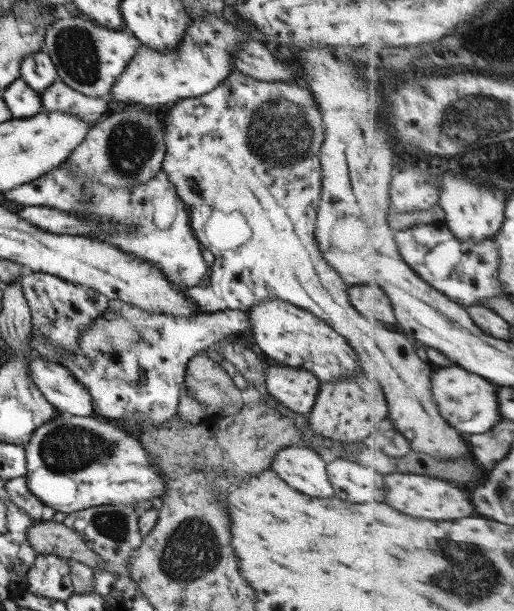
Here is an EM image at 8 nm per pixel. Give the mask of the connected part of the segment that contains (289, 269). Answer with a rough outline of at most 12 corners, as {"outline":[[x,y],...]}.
{"outline":[[238,71],[168,104],[161,170],[214,260],[200,313],[280,299],[388,394],[411,449],[472,457],[414,340],[315,243],[321,114]]}

